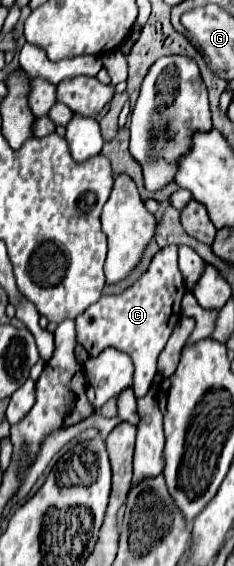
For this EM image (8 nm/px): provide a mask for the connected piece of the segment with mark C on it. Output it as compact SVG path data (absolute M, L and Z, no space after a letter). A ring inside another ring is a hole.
M167 245L155 253L149 269L125 291L117 295L101 295L97 303L87 307L77 319L77 341L89 355L97 355L105 347L115 347L133 359L133 391L135 397L143 397L157 371L157 357L163 351L175 323L179 323L181 297L187 291L185 279L177 267L177 247Z

